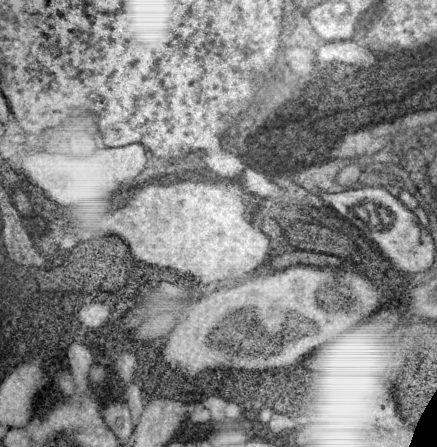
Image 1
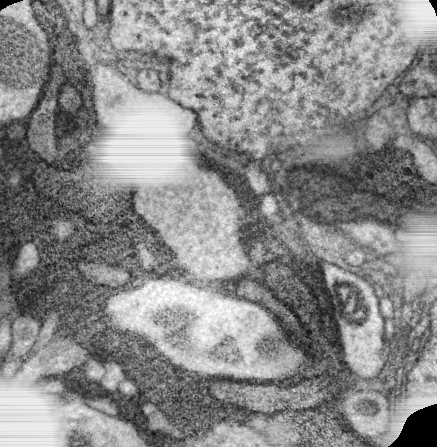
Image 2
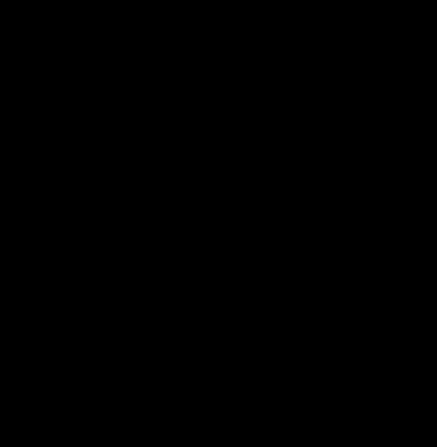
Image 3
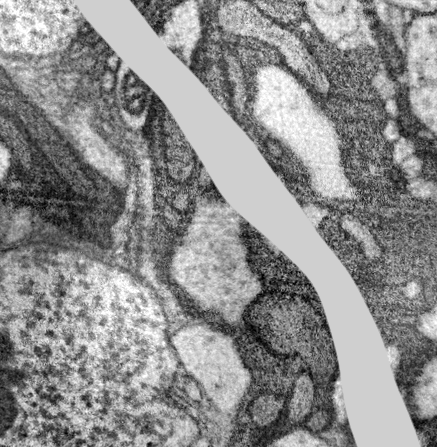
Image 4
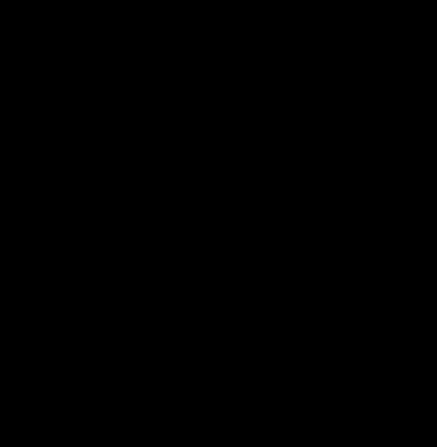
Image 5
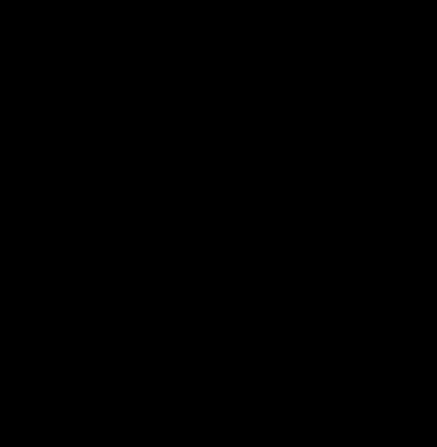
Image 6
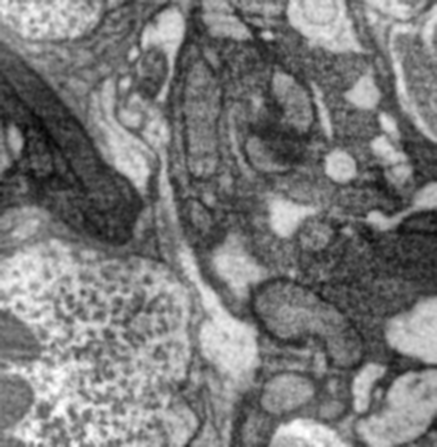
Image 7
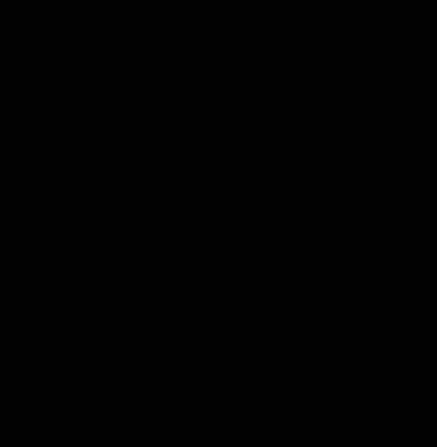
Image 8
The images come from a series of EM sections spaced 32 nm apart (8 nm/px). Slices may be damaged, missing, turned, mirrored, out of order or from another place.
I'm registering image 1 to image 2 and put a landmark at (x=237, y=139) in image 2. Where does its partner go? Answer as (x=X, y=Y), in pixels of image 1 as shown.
(x=187, y=143)

